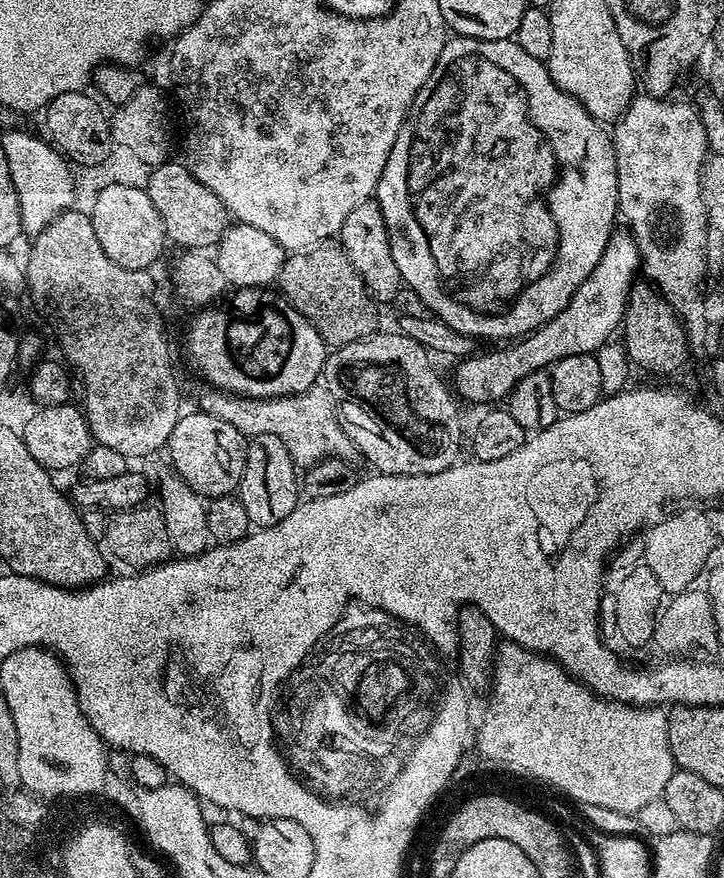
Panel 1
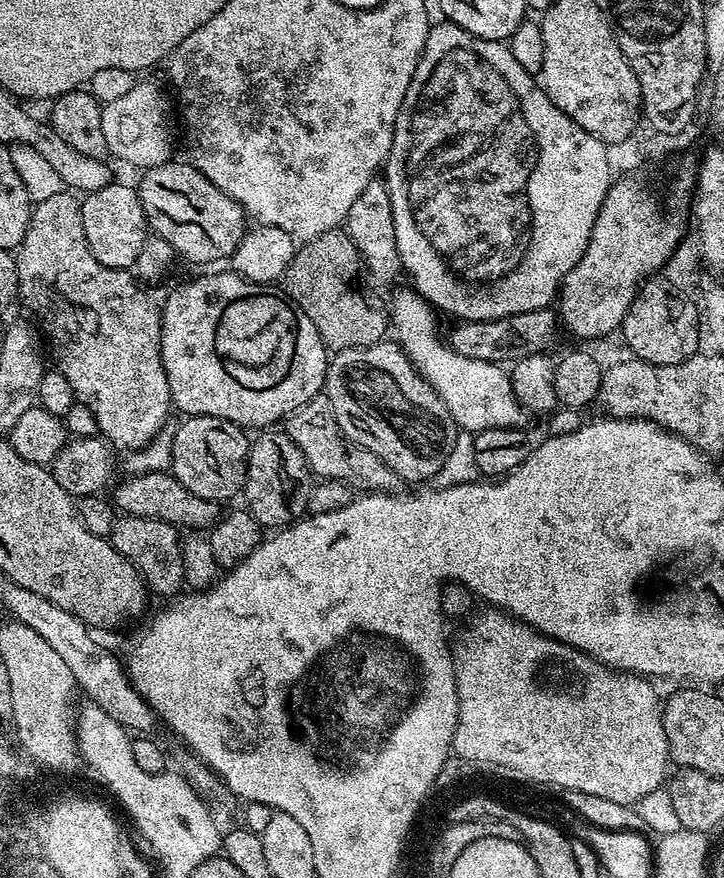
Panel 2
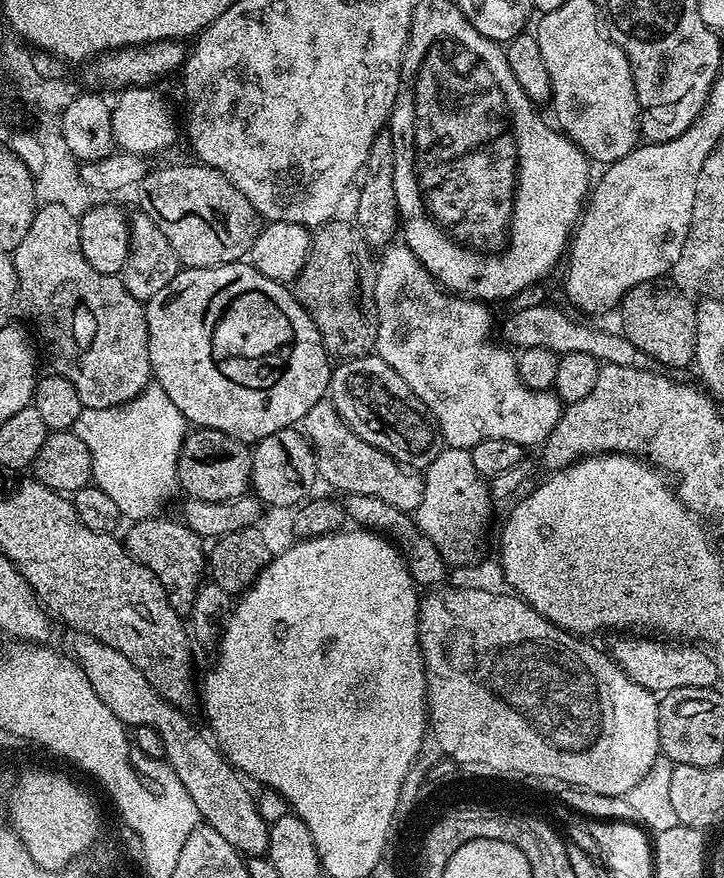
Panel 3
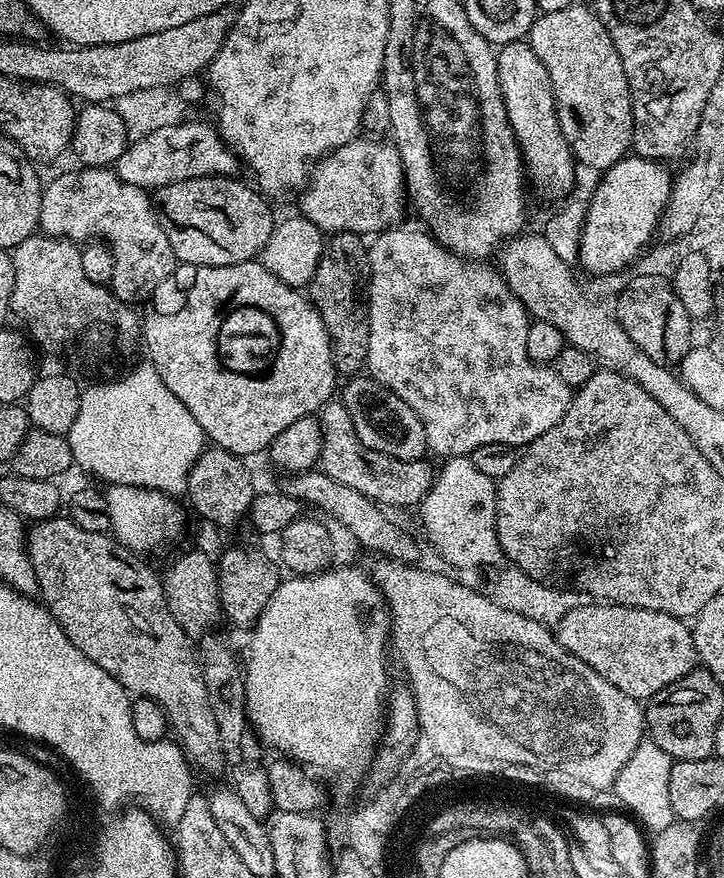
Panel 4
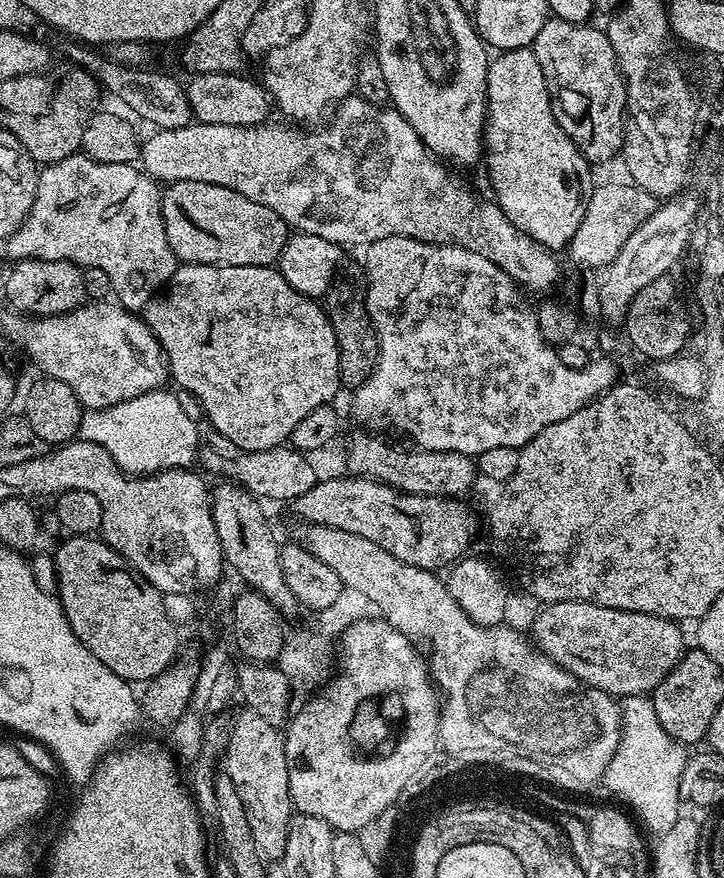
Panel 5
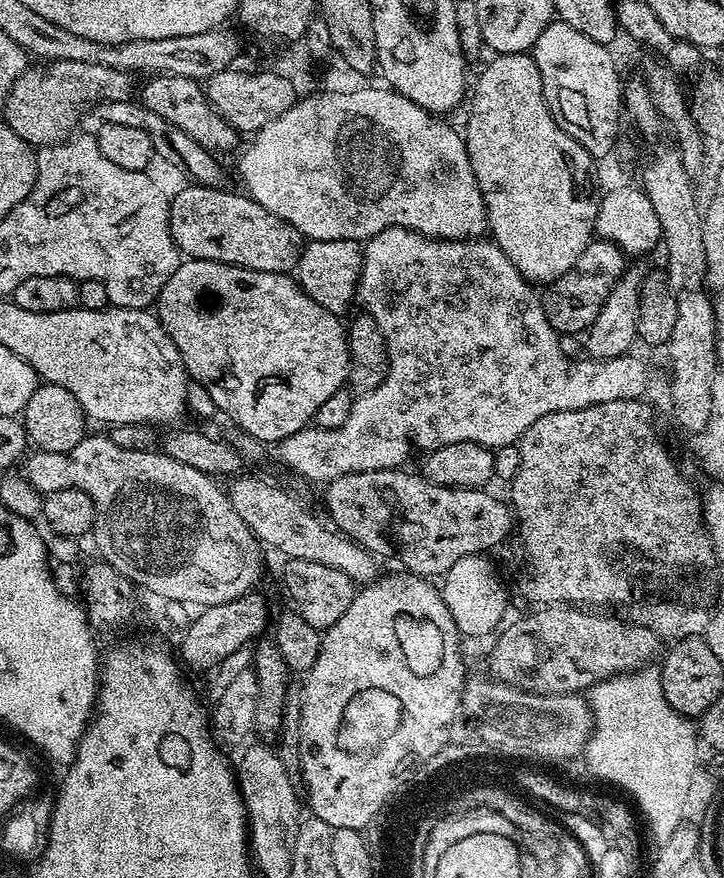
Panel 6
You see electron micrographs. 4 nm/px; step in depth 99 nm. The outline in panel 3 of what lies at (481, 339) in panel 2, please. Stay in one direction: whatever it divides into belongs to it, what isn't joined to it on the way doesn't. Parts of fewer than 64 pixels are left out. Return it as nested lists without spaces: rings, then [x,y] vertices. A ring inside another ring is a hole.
[[[536,304],[516,311],[510,315],[502,326],[501,339],[512,348],[518,350],[525,348],[550,349],[557,355],[566,353],[590,354],[601,363],[618,366],[630,366],[631,369],[650,370],[651,372],[663,371],[663,366],[649,357],[646,352],[636,348],[621,333],[606,332],[596,328],[590,328],[580,322],[572,320],[560,309],[554,306]]]

